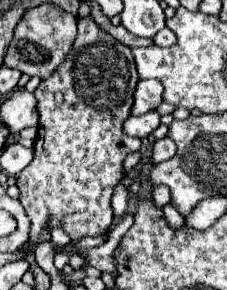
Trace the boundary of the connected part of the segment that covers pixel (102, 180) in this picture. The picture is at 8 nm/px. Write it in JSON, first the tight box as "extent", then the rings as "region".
{"extent":[17,16,141,264],"region":[[[91,16],[79,18],[77,24],[77,40],[73,44],[73,50],[69,52],[69,58],[65,58],[65,62],[57,68],[57,74],[43,80],[39,88],[33,92],[39,110],[39,132],[33,146],[35,158],[17,176],[17,186],[21,190],[19,200],[25,208],[25,214],[31,220],[31,234],[21,248],[21,254],[23,260],[31,264],[35,262],[35,248],[43,230],[51,232],[59,226],[67,236],[73,238],[73,242],[77,242],[77,238],[81,236],[109,234],[109,228],[113,224],[111,196],[125,174],[123,162],[131,152],[141,150],[141,140],[129,138],[123,132],[123,122],[129,118],[133,106],[133,92],[139,80],[131,48],[103,32]]]}

